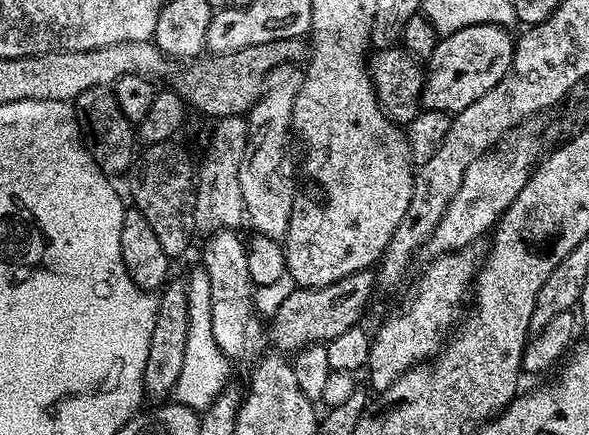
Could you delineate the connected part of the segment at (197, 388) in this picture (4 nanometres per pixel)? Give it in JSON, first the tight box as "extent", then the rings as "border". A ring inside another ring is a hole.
{"extent":[173,266,229,412],"border":[[[201,266],[195,268],[186,281],[189,298],[189,333],[186,335],[184,365],[173,394],[178,403],[195,411],[204,412],[226,389],[229,362],[213,338],[212,287],[209,284],[208,272]]]}

